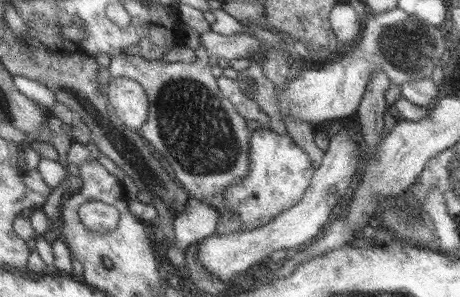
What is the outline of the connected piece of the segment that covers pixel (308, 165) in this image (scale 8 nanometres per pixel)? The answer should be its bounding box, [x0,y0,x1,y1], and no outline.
[214,128,316,234]

